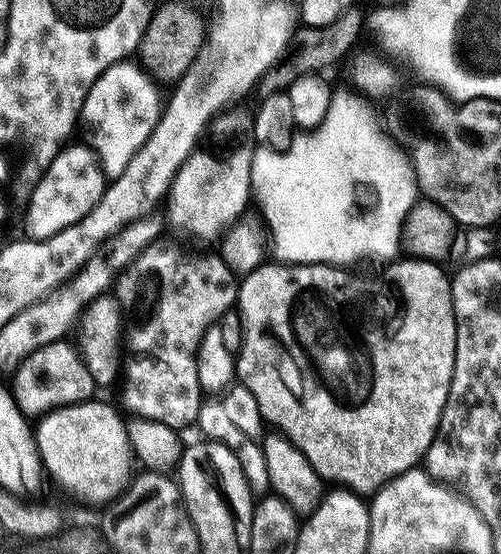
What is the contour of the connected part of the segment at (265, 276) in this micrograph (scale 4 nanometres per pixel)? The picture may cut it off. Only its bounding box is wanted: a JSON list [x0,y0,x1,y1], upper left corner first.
[235,256,457,496]

